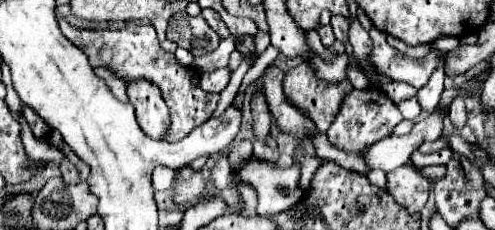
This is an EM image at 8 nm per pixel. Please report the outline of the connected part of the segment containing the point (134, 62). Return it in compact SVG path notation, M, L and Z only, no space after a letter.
M59 18L61 32L65 34L67 40L71 40L75 46L79 46L91 66L109 66L113 68L125 82L131 80L151 80L161 88L163 100L167 102L169 114L171 114L171 125L164 137L164 140L174 143L185 138L195 126L207 122L217 108L219 94L209 94L203 92L201 86L195 86L191 82L191 68L183 68L175 62L175 56L165 52L159 46L159 40L155 36L155 28L151 24L145 26L125 26L121 30L77 30L71 26L67 20Z

